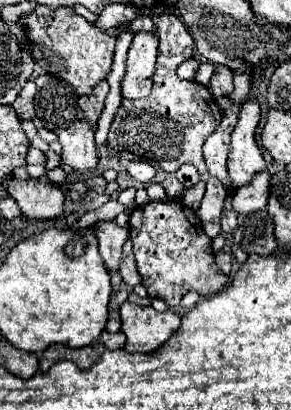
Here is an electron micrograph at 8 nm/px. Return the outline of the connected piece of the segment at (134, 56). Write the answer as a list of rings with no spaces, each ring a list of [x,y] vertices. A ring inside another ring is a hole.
[[[137,31],[127,57],[127,73],[121,81],[121,95],[125,99],[139,99],[151,93],[153,69],[157,59],[159,39],[153,33]]]

